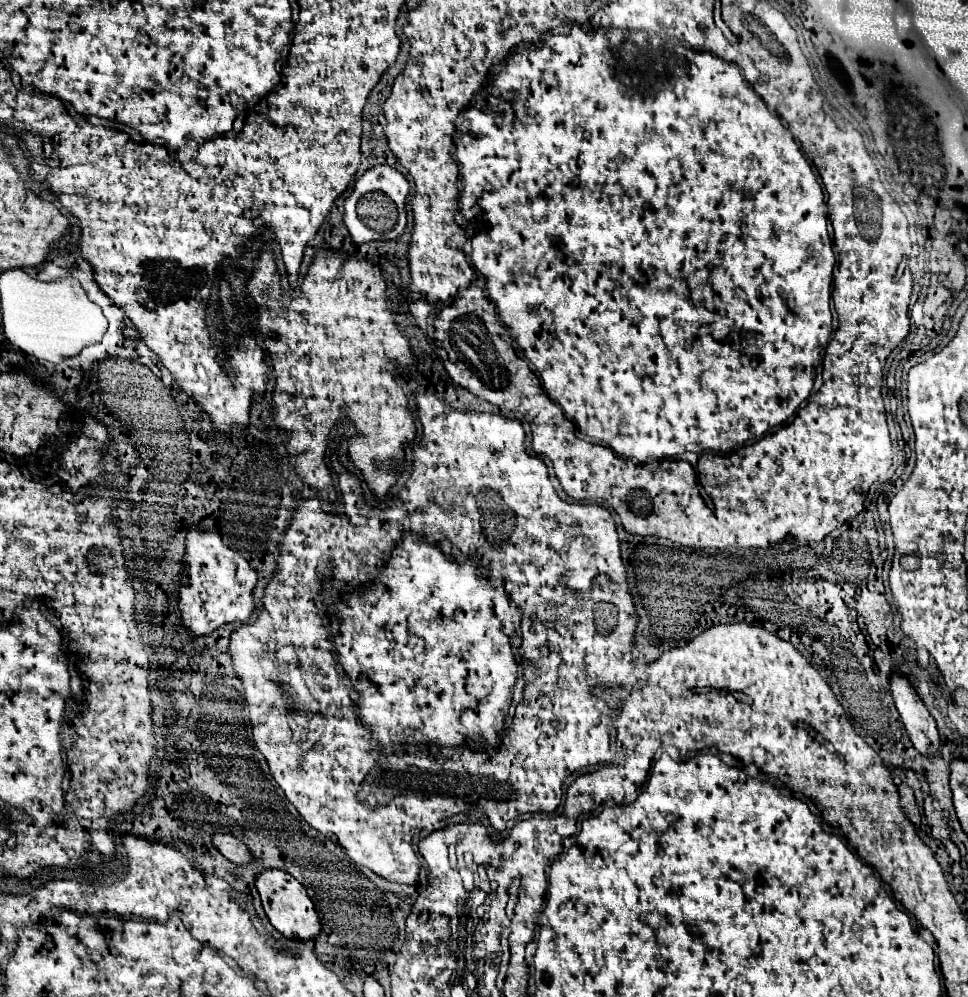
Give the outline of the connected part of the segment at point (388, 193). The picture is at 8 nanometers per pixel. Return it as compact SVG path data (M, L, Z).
M378 164L366 170L354 184L344 204L344 224L356 244L370 240L396 240L406 228L406 198L410 192L408 178L394 166Z

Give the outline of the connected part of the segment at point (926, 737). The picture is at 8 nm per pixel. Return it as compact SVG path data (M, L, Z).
M900 672L892 674L890 690L892 690L894 704L902 716L904 728L906 728L912 744L916 746L916 750L922 756L928 756L928 760L934 760L938 756L942 744L940 744L940 734L936 728L936 722L930 716L930 712L926 710L924 702L918 698L914 688L908 684L906 676Z

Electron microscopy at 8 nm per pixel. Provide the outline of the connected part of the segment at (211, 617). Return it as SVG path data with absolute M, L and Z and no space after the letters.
M190 528L190 534L186 538L184 564L188 584L180 588L178 606L182 612L182 624L194 636L208 634L220 628L222 624L246 622L252 616L256 608L252 592L258 582L258 574L240 554L224 546L216 532L202 532L198 528Z

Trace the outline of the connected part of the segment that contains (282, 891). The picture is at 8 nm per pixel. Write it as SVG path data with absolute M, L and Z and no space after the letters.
M266 870L266 872L258 874L256 888L258 888L258 894L262 898L262 906L264 906L264 912L270 920L270 924L278 932L282 932L286 938L290 938L290 940L312 940L322 932L322 924L318 920L318 914L314 910L314 904L308 896L306 888L296 878L292 878L288 872Z

